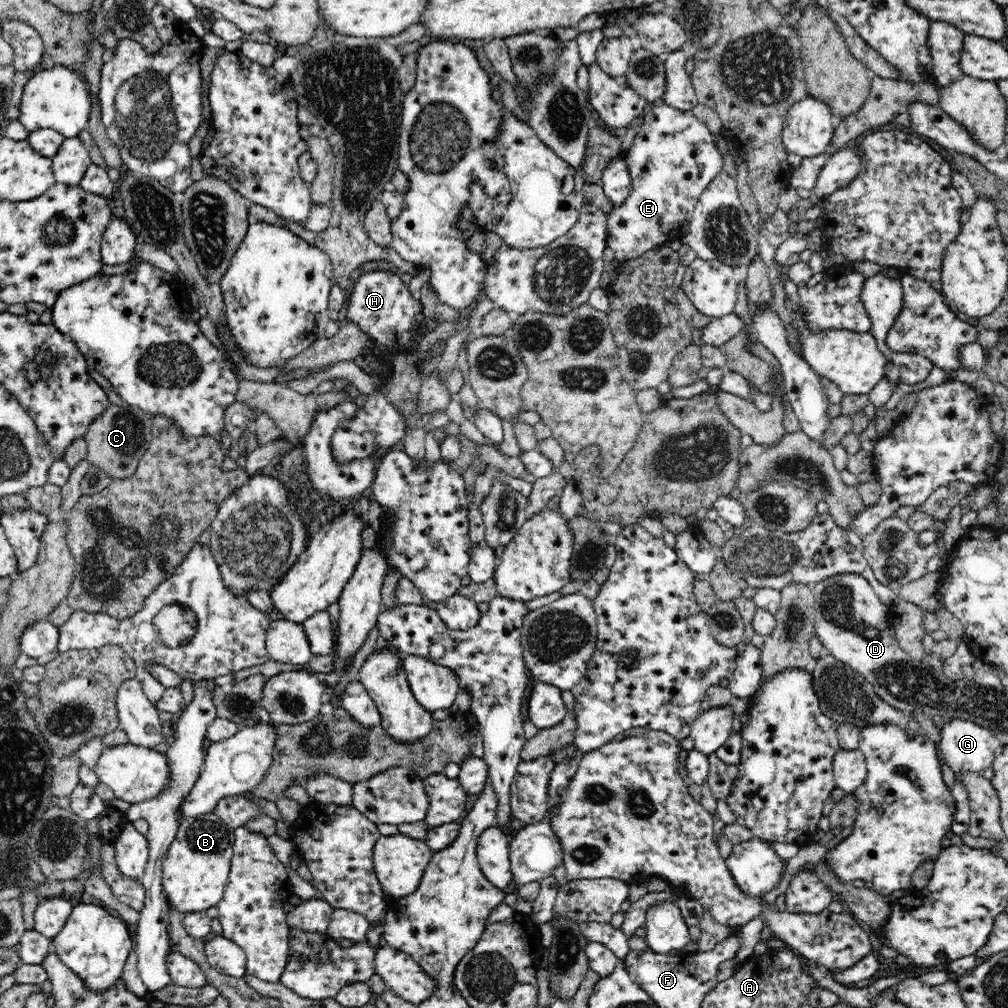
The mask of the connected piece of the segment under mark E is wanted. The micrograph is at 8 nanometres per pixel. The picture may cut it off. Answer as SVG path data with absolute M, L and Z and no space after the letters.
M666 104L663 106L649 106L642 118L643 124L635 135L634 144L632 144L632 147L628 148L623 154L631 177L630 194L619 207L613 208L607 215L607 228L610 230L610 238L607 240L607 246L615 252L615 258L620 262L636 258L637 256L644 254L644 252L650 251L652 248L665 246L676 240L682 240L683 235L688 233L688 223L692 220L693 210L695 209L695 204L698 202L699 196L704 192L708 184L713 182L720 172L723 172L722 154L720 154L718 148L716 148L716 144L714 144L712 132L708 130L706 124L703 124L698 118L694 117L694 114L691 111L680 111L676 108L671 108Z

